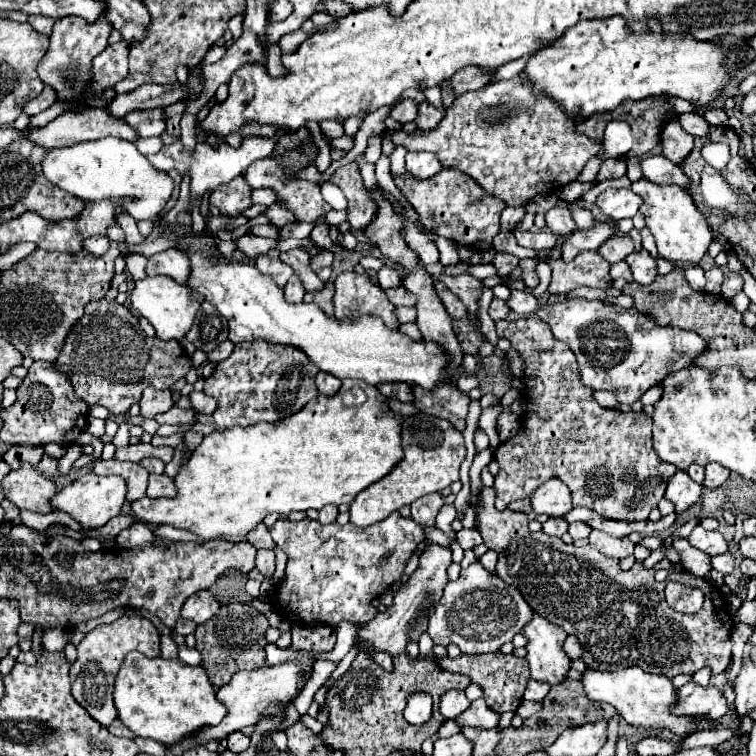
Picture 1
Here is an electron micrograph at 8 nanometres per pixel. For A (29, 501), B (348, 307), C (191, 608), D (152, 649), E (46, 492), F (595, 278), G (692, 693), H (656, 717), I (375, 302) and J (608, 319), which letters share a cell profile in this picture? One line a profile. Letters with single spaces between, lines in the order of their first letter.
A E
B I
C
D
F
G
H
J

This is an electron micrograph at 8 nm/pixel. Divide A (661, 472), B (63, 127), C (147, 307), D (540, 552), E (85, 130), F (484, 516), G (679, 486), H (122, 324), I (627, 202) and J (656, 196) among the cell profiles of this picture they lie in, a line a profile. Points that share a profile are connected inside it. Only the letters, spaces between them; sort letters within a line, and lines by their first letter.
A
B E
C
D F
G
H
I
J

